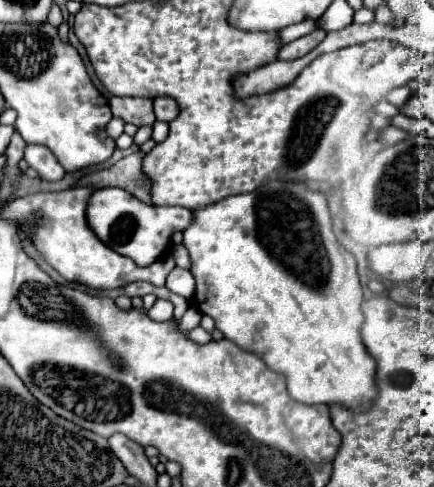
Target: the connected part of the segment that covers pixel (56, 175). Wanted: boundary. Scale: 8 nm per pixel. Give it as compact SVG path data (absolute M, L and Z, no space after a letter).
M30 144L24 150L24 160L28 162L30 168L34 168L38 172L38 176L42 180L48 182L56 182L64 176L64 168L58 164L58 160L52 156L52 152L44 146L38 144Z

